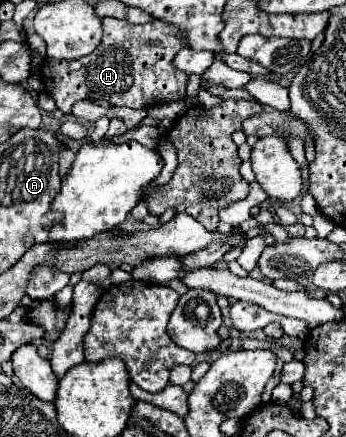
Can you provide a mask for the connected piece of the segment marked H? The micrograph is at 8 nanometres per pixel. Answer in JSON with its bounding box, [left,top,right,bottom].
[42,18,188,114]

